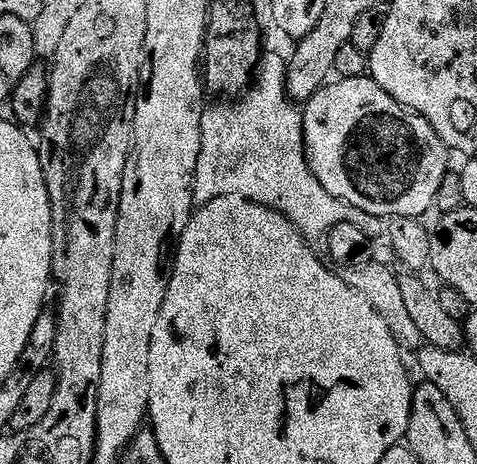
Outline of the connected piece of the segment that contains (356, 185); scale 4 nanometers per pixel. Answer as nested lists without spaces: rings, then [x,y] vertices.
[[[342,77],[330,80],[303,105],[303,135],[305,158],[319,183],[326,191],[351,207],[363,211],[370,218],[415,217],[424,218],[433,200],[441,193],[441,184],[449,173],[451,150],[439,135],[417,113],[404,109],[391,99],[372,77]]]

